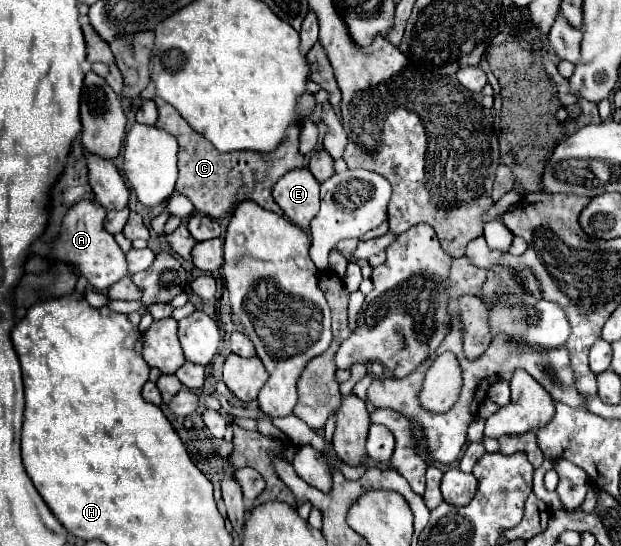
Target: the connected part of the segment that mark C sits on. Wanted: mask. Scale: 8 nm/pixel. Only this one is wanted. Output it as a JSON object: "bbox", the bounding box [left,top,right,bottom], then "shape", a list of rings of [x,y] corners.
{"bbox":[153,97,305,219],"shape":[[[155,97],[153,101],[159,109],[159,121],[155,127],[171,133],[179,141],[177,191],[181,191],[185,197],[189,197],[189,201],[195,205],[197,213],[209,215],[211,219],[221,219],[223,215],[229,215],[237,203],[249,199],[249,201],[255,201],[257,205],[265,207],[267,211],[283,215],[281,207],[271,197],[271,189],[281,175],[285,175],[287,171],[293,171],[293,169],[301,169],[305,163],[303,155],[299,153],[299,127],[297,125],[289,127],[285,141],[271,155],[255,153],[255,151],[219,153],[209,141],[205,141],[205,137],[201,137],[197,131],[193,131],[185,123],[185,119],[167,101],[161,101],[159,97]]]}

